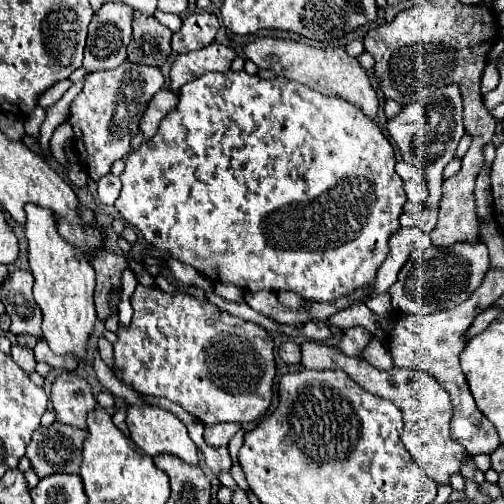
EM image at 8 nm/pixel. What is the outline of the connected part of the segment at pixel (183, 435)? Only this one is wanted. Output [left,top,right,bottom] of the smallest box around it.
[126,406,198,466]

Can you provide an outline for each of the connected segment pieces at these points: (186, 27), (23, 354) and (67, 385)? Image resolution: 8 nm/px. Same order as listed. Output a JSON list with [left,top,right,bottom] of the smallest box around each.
[[172,10,220,54],[10,344,36,372],[50,372,96,430]]

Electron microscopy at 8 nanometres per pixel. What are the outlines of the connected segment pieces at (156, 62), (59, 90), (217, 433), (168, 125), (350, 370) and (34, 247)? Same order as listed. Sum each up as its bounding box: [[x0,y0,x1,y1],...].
[[128,18,172,68],[38,80,72,108],[204,424,240,446],[114,70,406,302],[302,342,468,484],[24,204,94,362]]

